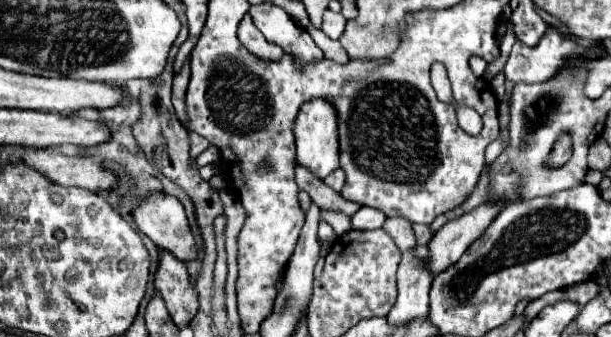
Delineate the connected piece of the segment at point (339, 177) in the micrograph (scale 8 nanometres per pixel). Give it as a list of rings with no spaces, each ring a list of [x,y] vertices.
[[[335,169],[331,175],[327,175],[325,179],[323,179],[323,183],[325,185],[329,185],[331,189],[335,189],[337,193],[343,189],[343,183],[345,183],[345,173],[341,171],[341,169]]]

